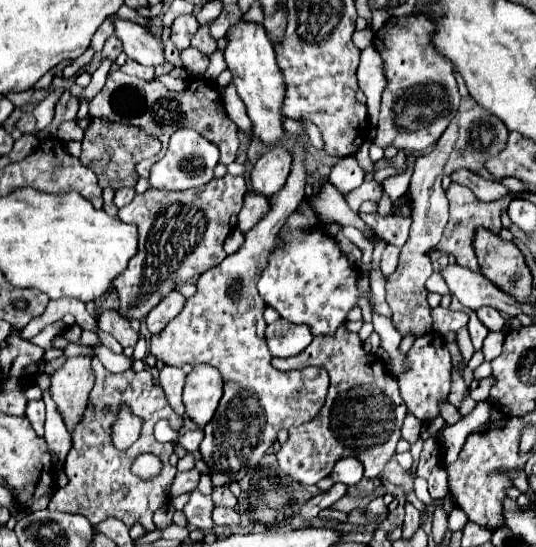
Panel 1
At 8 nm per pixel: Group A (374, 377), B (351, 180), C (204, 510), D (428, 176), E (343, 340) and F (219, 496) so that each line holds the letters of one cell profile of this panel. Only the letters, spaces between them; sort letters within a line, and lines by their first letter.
A E
B
C
D
F

